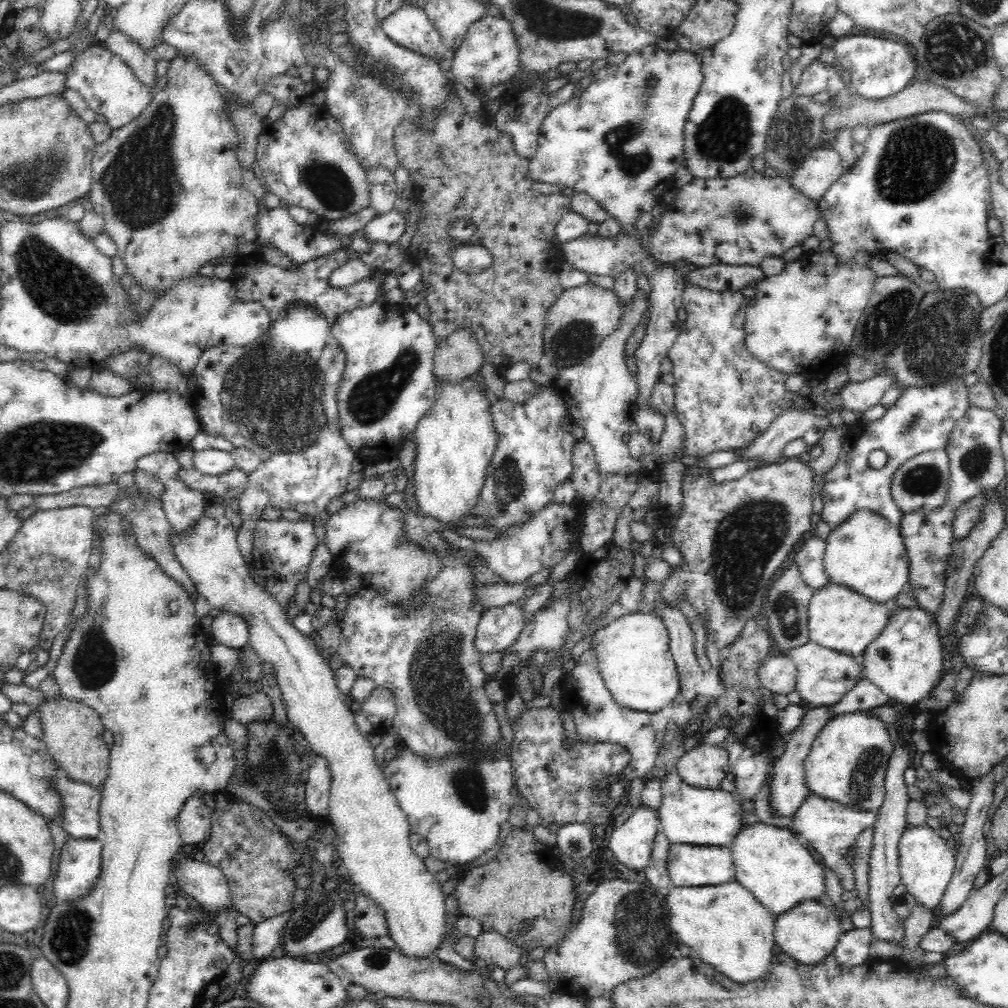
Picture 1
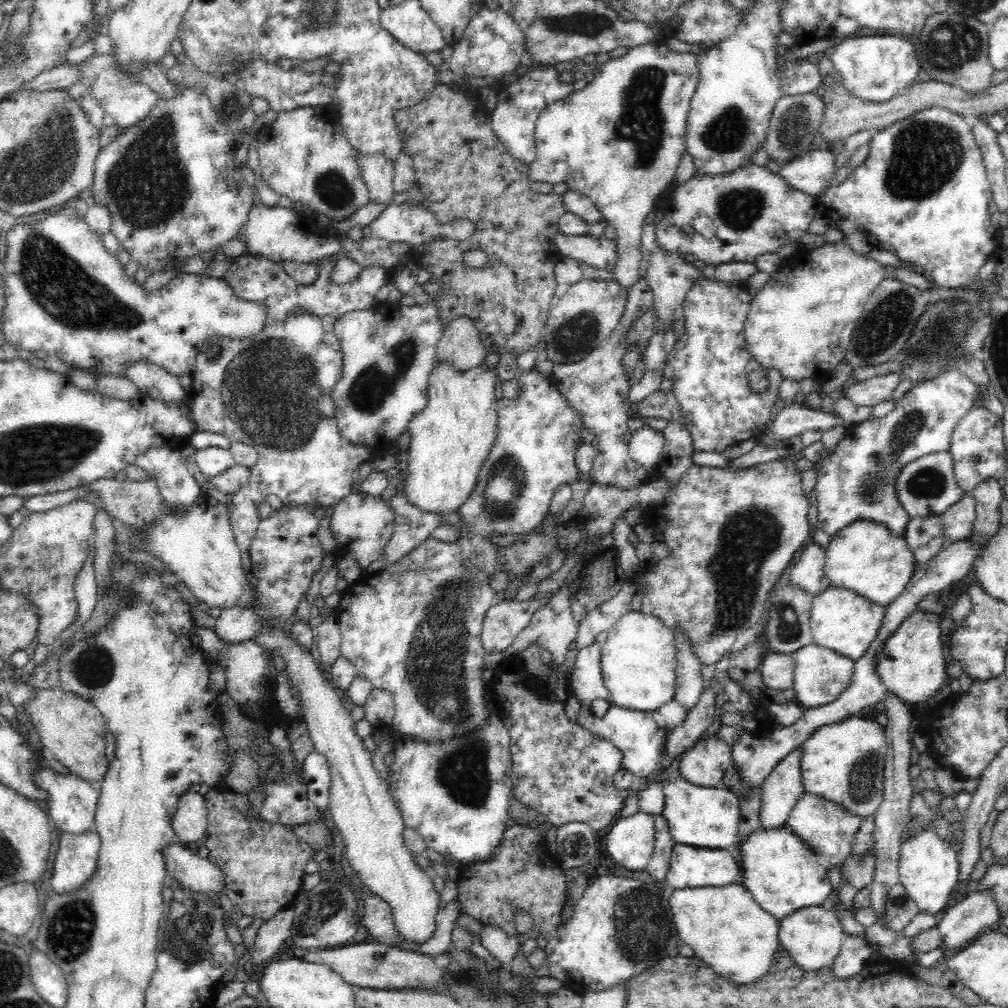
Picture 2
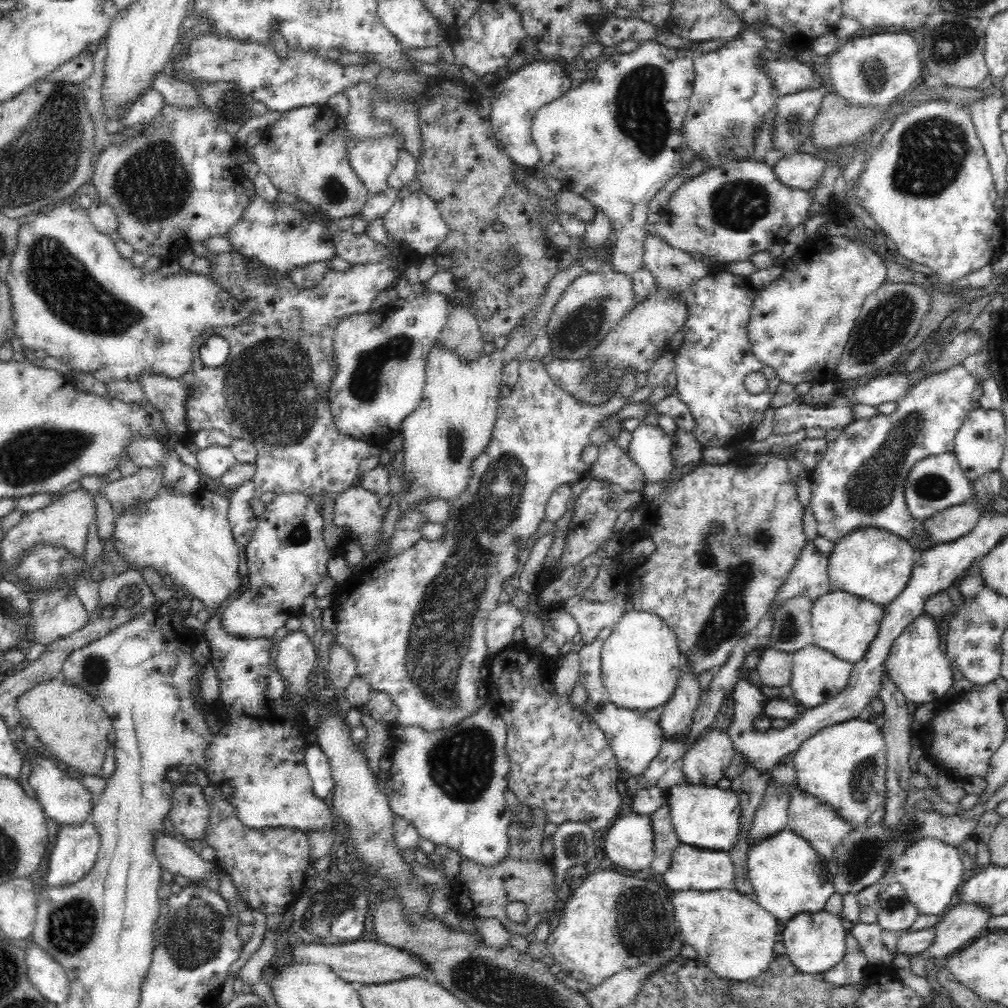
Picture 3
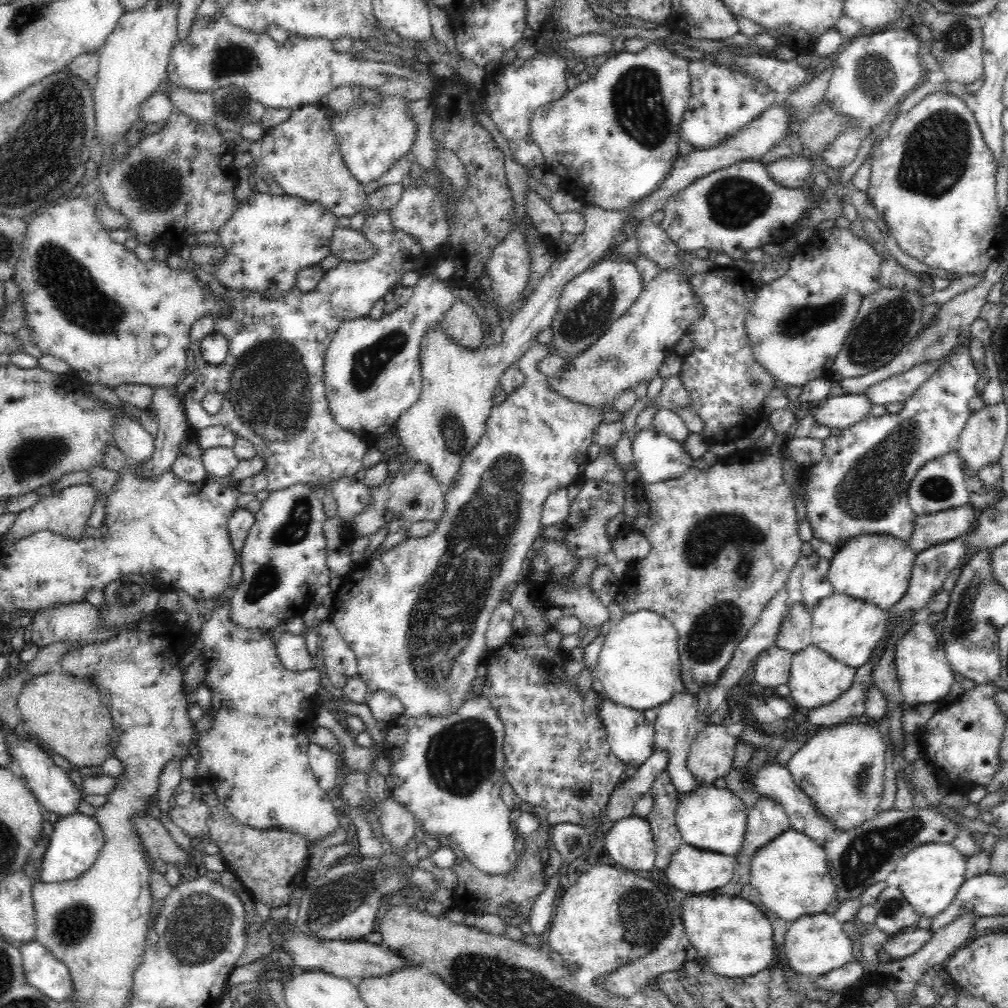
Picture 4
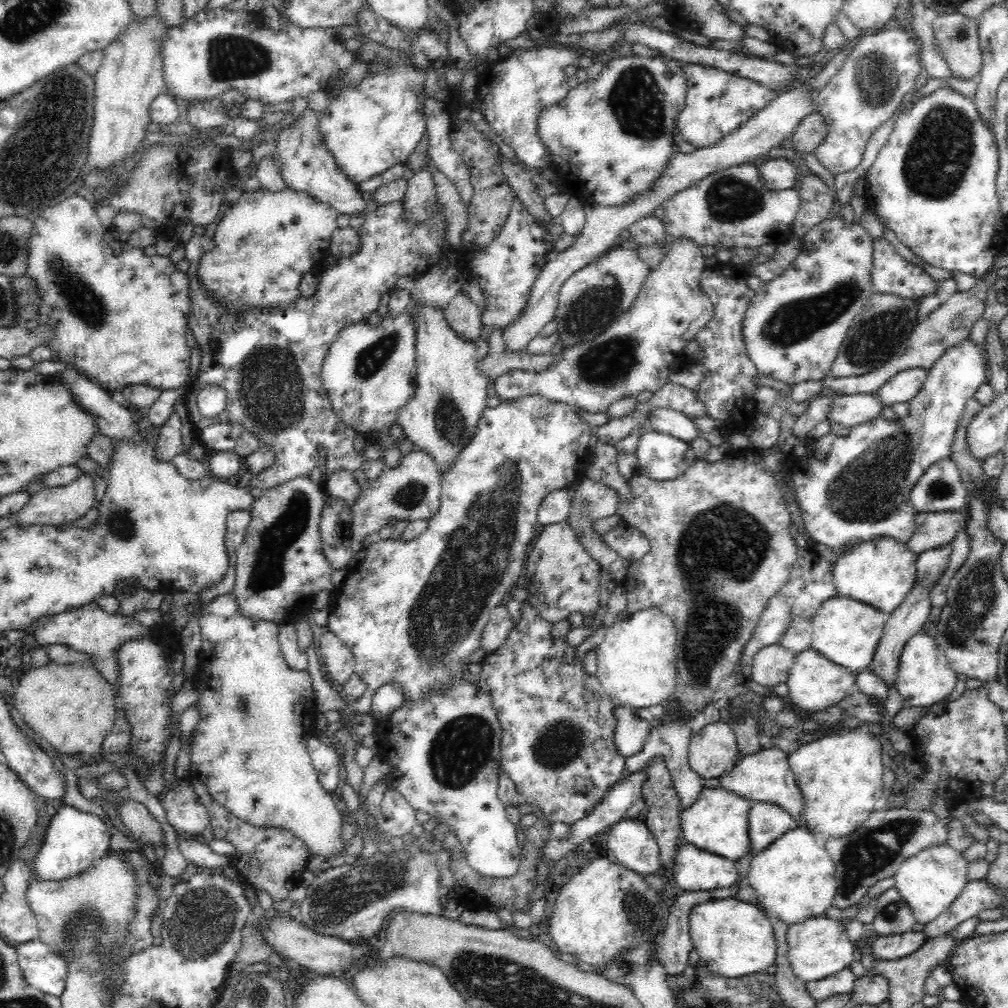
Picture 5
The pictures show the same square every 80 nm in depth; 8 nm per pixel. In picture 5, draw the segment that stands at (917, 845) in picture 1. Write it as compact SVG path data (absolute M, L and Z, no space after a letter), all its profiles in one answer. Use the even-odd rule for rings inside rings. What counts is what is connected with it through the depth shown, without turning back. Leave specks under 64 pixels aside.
M948 843L924 846L918 854L912 854L900 864L893 874L895 887L914 913L916 923L929 923L954 902L969 878L968 859L954 850Z

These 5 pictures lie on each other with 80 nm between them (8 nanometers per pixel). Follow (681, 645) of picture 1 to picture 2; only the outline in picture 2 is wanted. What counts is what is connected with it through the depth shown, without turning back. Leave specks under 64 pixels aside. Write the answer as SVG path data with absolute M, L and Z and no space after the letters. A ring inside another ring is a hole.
M681 626L672 628L676 652L676 692L674 700L690 710L702 694L702 663L694 655L689 636Z

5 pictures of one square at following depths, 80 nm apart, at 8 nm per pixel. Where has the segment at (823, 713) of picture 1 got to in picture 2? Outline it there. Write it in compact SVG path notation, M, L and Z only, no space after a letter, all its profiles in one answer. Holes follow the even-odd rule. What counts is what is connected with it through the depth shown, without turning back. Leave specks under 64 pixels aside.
M803 744L794 746L774 766L760 788L760 822L764 828L780 828L798 800L806 794L801 775Z

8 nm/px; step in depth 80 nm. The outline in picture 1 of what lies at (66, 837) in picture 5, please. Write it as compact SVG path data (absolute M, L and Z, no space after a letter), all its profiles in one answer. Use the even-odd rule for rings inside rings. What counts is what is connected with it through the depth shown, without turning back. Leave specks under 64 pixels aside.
M69 838L61 848L53 892L58 901L79 901L91 893L102 870L104 840Z

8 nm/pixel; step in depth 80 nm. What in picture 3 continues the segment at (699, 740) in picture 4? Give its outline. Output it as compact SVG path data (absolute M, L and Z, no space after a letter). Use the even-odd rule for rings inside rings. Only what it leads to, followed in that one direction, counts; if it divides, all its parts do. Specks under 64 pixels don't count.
M706 729L682 757L685 782L719 786L734 755L735 750L726 731Z

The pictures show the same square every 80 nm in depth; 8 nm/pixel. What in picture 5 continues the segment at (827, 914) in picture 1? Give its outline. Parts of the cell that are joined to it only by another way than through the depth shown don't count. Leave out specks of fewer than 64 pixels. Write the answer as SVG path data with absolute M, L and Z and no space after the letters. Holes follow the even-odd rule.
M826 914L804 918L802 922L789 925L786 940L792 970L798 978L807 983L822 980L854 962L856 947L848 938L844 924L827 917Z

